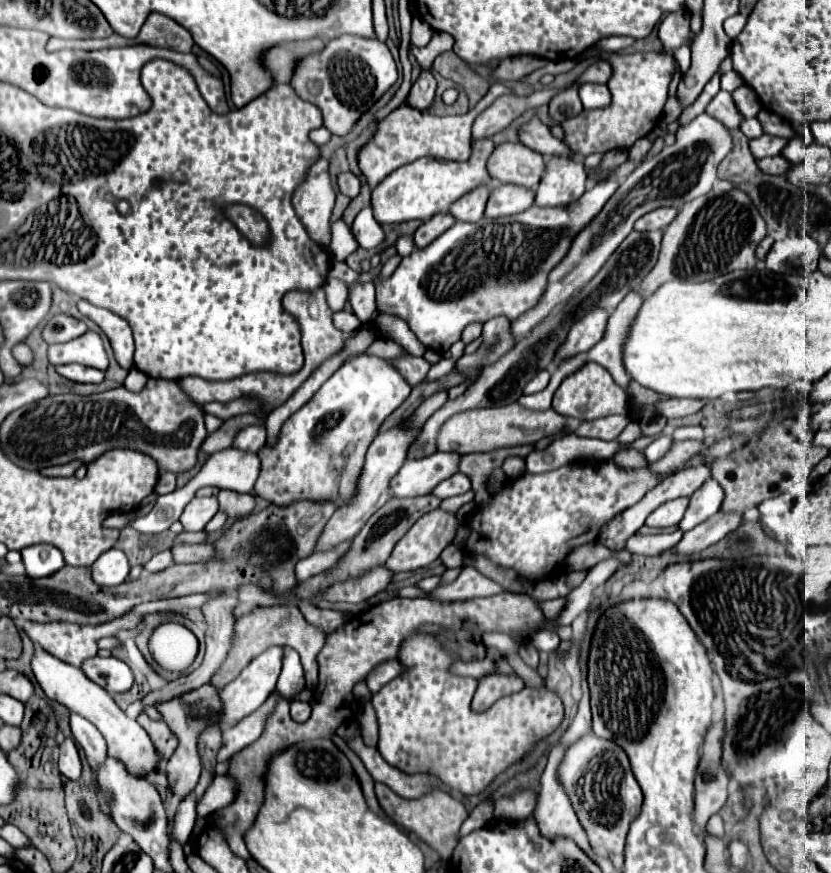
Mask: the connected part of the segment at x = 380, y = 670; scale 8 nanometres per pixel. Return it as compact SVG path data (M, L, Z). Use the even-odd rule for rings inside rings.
M389 659L389 661L379 663L375 667L375 671L367 675L367 687L369 687L369 691L375 695L385 683L389 683L397 675L401 675L401 671L403 671L403 665L397 659Z

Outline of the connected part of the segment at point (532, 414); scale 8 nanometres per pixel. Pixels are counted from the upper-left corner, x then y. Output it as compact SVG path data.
M509 403L507 407L489 407L489 409L471 409L465 413L451 415L437 435L437 451L455 451L461 455L475 453L475 451L493 451L507 445L523 445L523 443L537 443L543 437L557 435L565 429L565 417L555 413L553 409L547 411L533 411L519 403Z

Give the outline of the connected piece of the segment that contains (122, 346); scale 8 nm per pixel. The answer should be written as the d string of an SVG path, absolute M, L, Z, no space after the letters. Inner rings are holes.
M80 300L77 307L80 313L101 327L101 331L109 337L109 343L113 347L117 363L129 371L133 367L133 351L135 351L129 323L125 319L113 315L111 311L95 307L85 300Z

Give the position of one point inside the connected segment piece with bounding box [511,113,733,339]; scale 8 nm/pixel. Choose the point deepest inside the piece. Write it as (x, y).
(680, 173)

